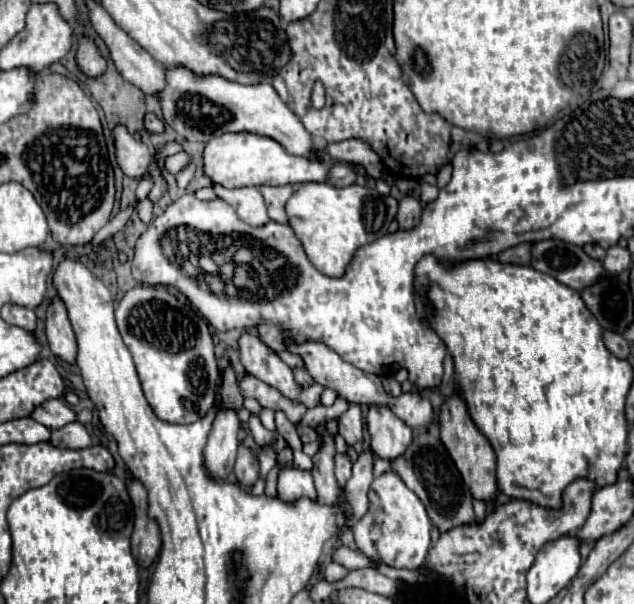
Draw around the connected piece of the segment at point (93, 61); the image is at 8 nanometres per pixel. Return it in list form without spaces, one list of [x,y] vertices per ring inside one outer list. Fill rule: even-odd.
[[[81,38],[77,50],[77,64],[87,76],[99,76],[105,72],[105,58],[89,38]]]

